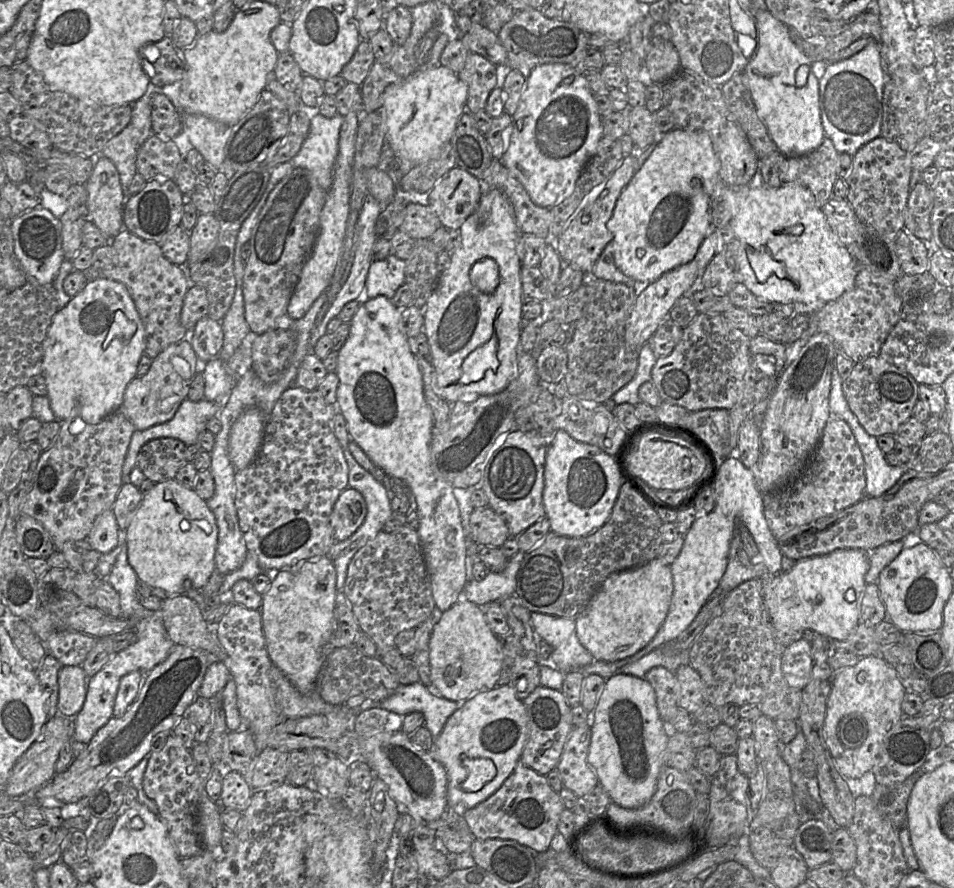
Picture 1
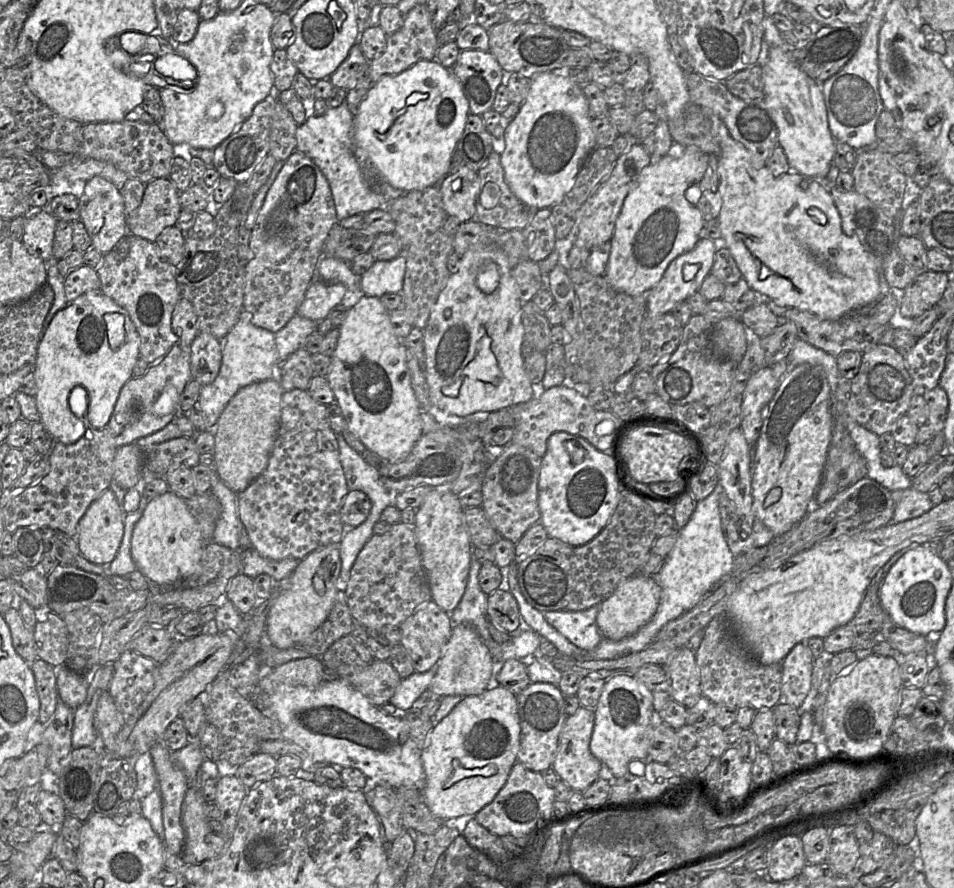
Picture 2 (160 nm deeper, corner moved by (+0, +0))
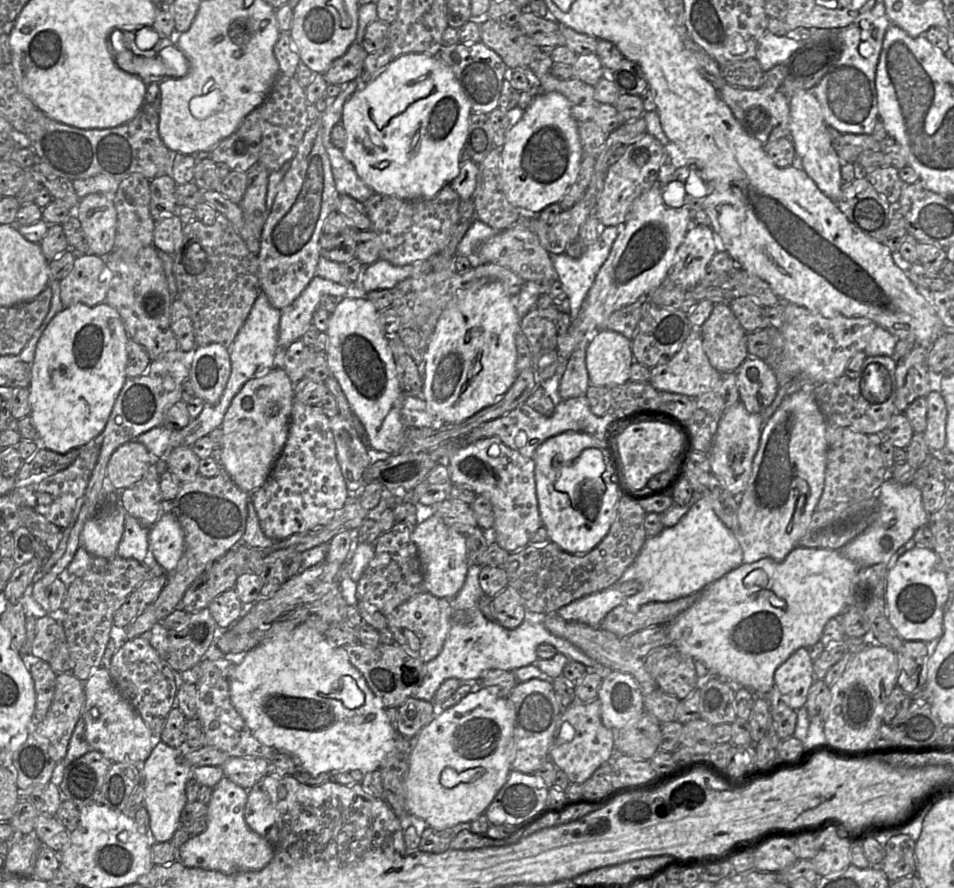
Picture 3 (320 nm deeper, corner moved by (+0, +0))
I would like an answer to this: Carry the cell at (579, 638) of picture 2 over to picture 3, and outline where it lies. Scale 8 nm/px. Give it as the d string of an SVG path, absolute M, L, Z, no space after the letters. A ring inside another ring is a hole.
M618 584L607 589L583 596L558 609L556 613L568 622L579 622L590 627L599 627L604 617L621 605L626 596Z

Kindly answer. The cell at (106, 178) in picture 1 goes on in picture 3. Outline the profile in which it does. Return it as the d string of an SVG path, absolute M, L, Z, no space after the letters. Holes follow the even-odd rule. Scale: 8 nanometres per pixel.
M100 193L81 198L74 210L81 223L89 254L106 256L114 249L117 214L114 199Z

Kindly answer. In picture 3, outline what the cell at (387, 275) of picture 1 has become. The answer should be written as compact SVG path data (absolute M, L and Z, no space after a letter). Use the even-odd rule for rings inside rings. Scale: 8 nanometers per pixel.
M378 259L364 267L361 283L365 292L392 289L399 282L412 276L414 265L395 266L388 261Z

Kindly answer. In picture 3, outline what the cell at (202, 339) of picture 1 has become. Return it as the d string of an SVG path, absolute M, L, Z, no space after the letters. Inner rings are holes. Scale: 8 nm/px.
M218 343L197 347L193 352L188 381L194 397L205 405L219 402L231 373L228 349Z

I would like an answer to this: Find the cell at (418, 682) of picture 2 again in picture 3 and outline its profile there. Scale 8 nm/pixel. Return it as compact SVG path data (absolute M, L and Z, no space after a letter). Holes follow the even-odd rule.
M469 565L463 588L451 599L453 609L451 629L442 651L435 659L425 664L422 683L413 697L432 702L436 691L444 681L451 678L462 681L455 693L441 704L441 712L444 712L467 694L481 689L480 685L472 687L470 683L478 681L486 672L497 669L514 672L518 668L535 663L538 659L536 649L540 644L550 644L570 661L595 668L596 674L602 678L613 671L588 657L569 641L550 633L543 623L531 623L524 620L517 628L506 629L496 621L486 620L478 608L479 598L483 594L479 584L480 571L481 566Z

